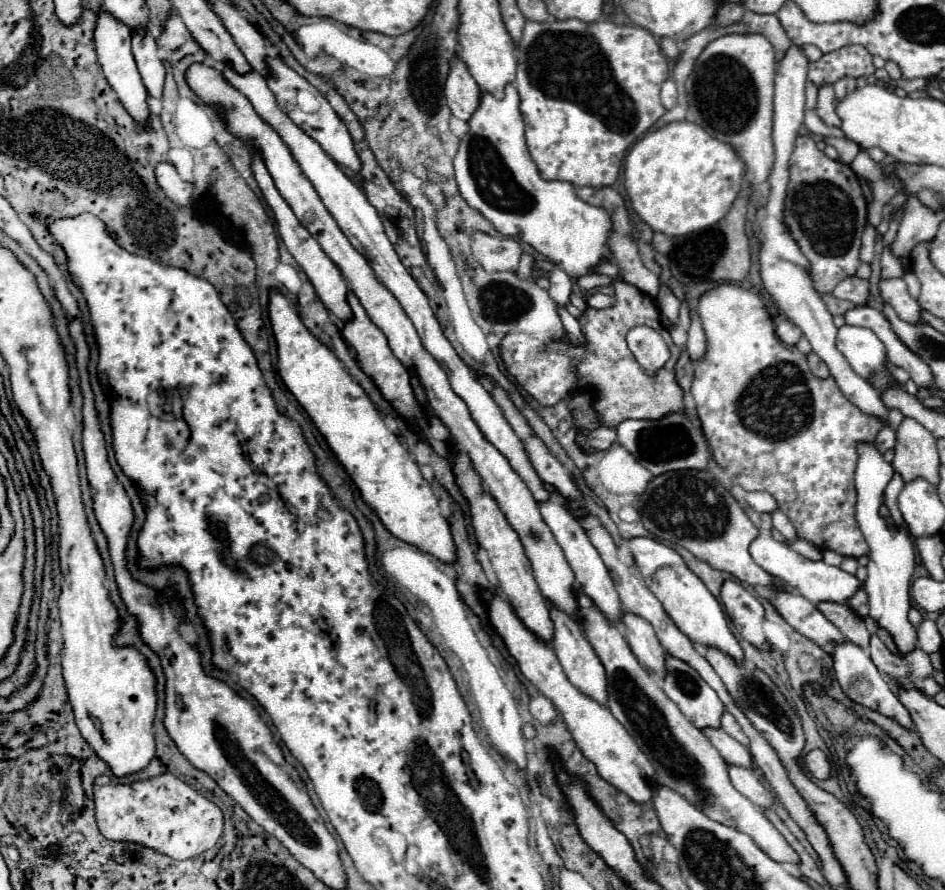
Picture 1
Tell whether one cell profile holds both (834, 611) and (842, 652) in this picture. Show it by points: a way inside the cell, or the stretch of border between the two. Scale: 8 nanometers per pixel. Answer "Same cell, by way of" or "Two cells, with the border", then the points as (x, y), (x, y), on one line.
Two cells, with the border (846, 640), (850, 641), (851, 643), (854, 643), (855, 645), (858, 645), (859, 647), (862, 647), (866, 651), (869, 651)

